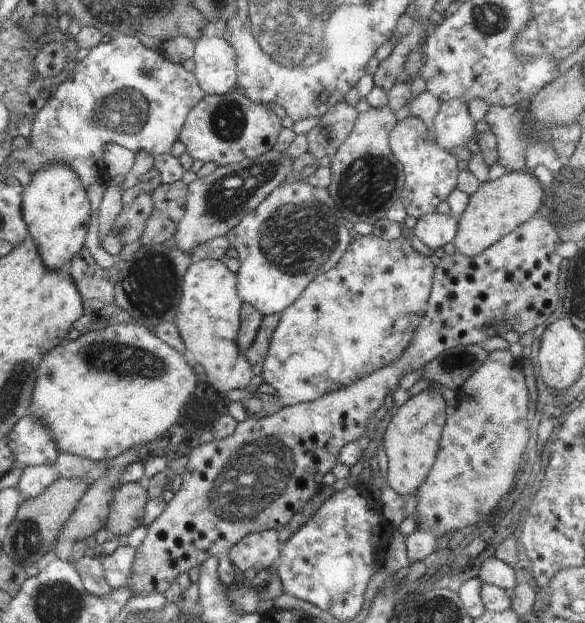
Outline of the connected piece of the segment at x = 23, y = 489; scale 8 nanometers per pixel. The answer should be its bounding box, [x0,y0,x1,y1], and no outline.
[16,465,58,500]

